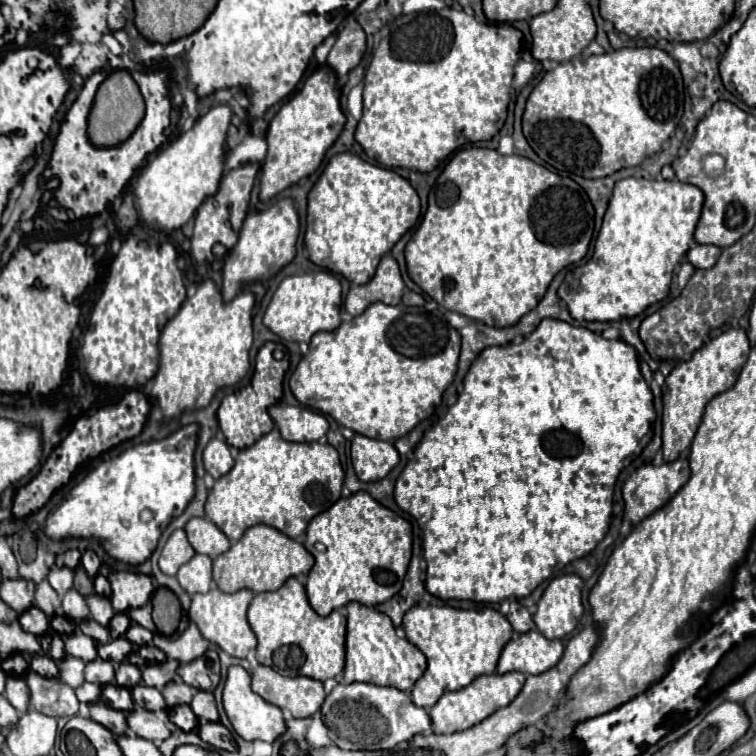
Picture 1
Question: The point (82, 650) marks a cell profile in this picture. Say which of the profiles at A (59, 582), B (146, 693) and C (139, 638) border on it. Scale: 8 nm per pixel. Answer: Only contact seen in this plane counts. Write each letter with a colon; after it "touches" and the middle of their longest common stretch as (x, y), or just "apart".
A: apart
B: apart
C: apart

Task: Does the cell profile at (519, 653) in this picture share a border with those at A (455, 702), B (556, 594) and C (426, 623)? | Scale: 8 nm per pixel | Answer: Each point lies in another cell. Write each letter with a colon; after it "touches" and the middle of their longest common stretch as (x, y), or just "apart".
A: touches (511, 671)
B: touches (547, 637)
C: touches (501, 652)

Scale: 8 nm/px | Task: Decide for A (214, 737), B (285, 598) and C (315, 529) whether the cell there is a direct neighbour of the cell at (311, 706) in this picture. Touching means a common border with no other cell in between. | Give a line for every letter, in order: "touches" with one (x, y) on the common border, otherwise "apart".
A: apart
B: touches (289, 675)
C: apart

